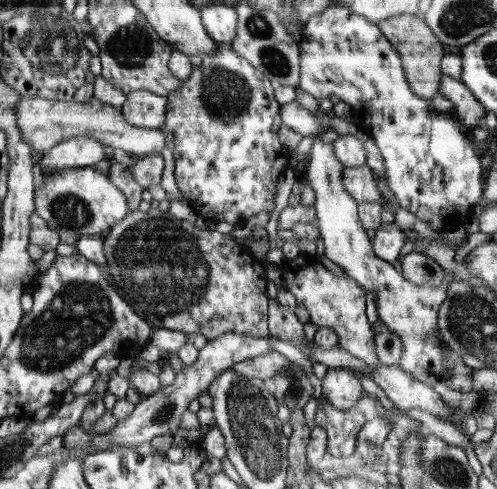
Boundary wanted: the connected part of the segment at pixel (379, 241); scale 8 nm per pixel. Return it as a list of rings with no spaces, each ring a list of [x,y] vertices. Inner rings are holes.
[[[395,224],[376,230],[371,240],[373,251],[378,258],[395,264],[400,254],[411,246],[413,236],[398,228]]]

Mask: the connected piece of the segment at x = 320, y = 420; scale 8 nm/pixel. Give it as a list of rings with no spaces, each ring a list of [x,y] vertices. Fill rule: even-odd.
[[[323,401],[322,405],[317,408],[315,414],[315,426],[322,426],[322,428],[327,432],[327,452],[337,458],[349,457],[353,452],[355,452],[357,434],[362,429],[365,422],[365,417],[356,407],[341,411],[325,401]]]

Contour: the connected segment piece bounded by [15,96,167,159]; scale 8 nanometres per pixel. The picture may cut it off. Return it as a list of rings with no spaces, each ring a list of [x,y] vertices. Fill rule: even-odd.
[[[91,97],[88,102],[79,103],[75,100],[70,101],[53,101],[53,100],[22,100],[16,107],[16,125],[24,142],[30,144],[34,151],[44,152],[50,148],[56,147],[60,142],[68,141],[78,136],[92,136],[98,139],[100,143],[112,147],[112,149],[121,149],[126,153],[132,153],[133,158],[142,159],[152,154],[162,154],[162,150],[167,148],[164,133],[158,129],[148,129],[144,127],[132,126],[123,115],[119,107],[115,107],[96,97]]]

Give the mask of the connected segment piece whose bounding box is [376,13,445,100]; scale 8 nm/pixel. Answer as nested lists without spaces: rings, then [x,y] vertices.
[[[399,14],[395,17],[384,18],[376,24],[401,56],[412,92],[430,100],[436,92],[439,92],[441,78],[444,75],[441,67],[441,60],[445,55],[444,45],[426,24],[426,21],[417,14]]]

